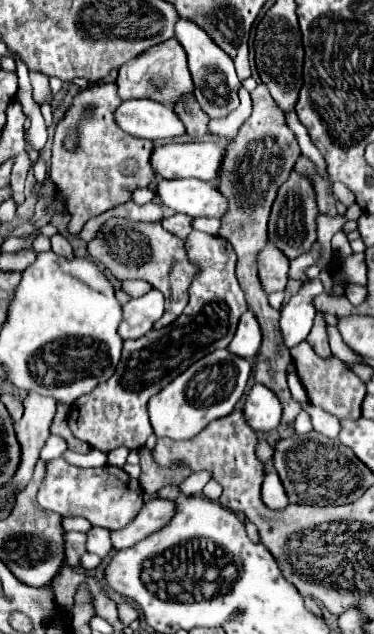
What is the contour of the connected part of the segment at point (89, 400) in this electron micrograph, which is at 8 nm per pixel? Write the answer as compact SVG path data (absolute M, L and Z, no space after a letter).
M192 230L186 238L186 250L190 260L200 266L200 274L190 285L189 302L182 314L186 320L174 320L162 330L150 330L136 340L126 340L116 374L96 386L90 394L78 398L70 407L68 424L73 435L92 448L102 452L110 452L118 446L130 450L142 448L152 434L146 410L148 400L198 358L212 350L226 348L234 338L240 316L248 310L244 292L234 274L236 254L232 252L230 242L220 236Z

